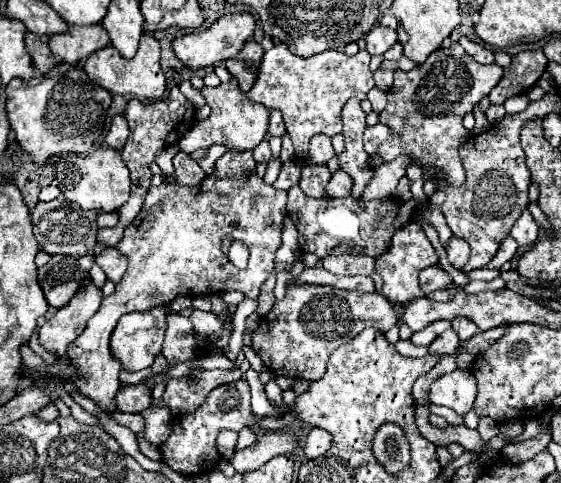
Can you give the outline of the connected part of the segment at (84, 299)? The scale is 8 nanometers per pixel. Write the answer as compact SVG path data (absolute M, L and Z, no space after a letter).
M94 283L80 289L66 307L58 309L54 317L38 329L40 345L56 357L64 357L66 347L86 329L86 323L98 311L100 301L102 293Z

